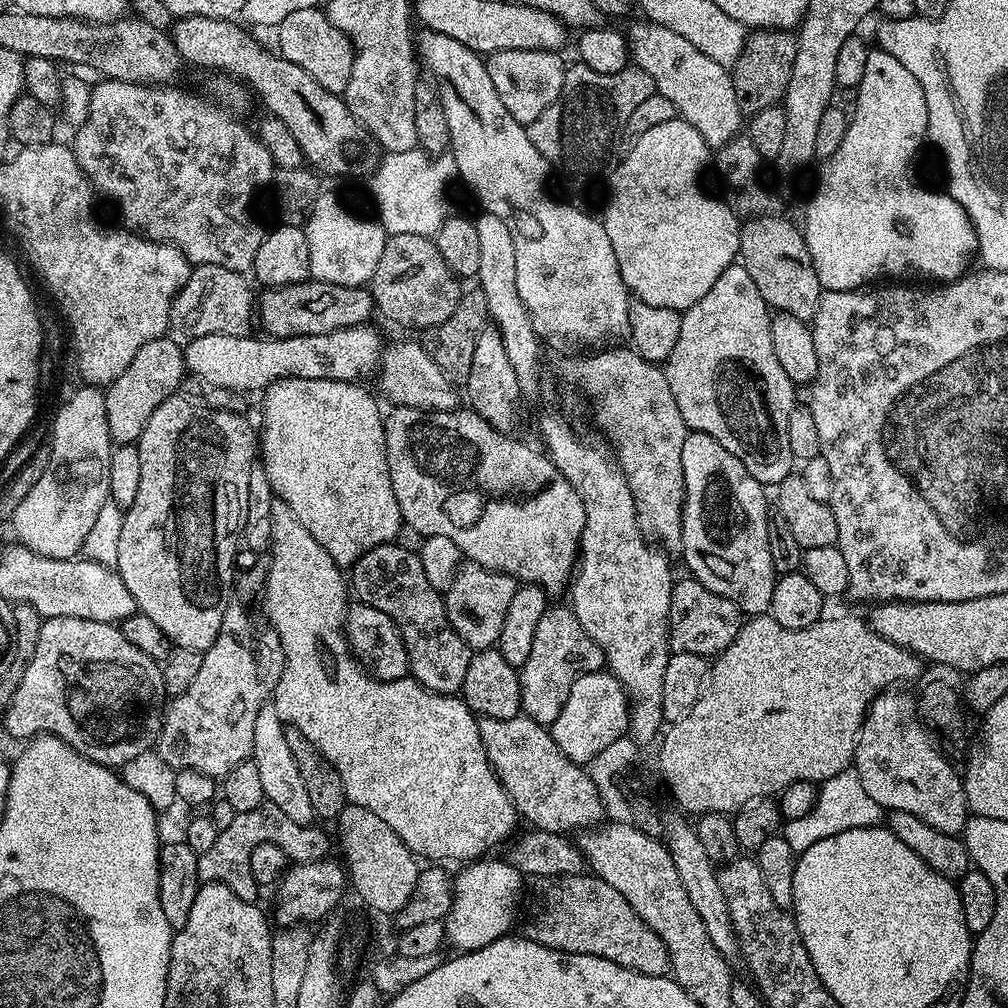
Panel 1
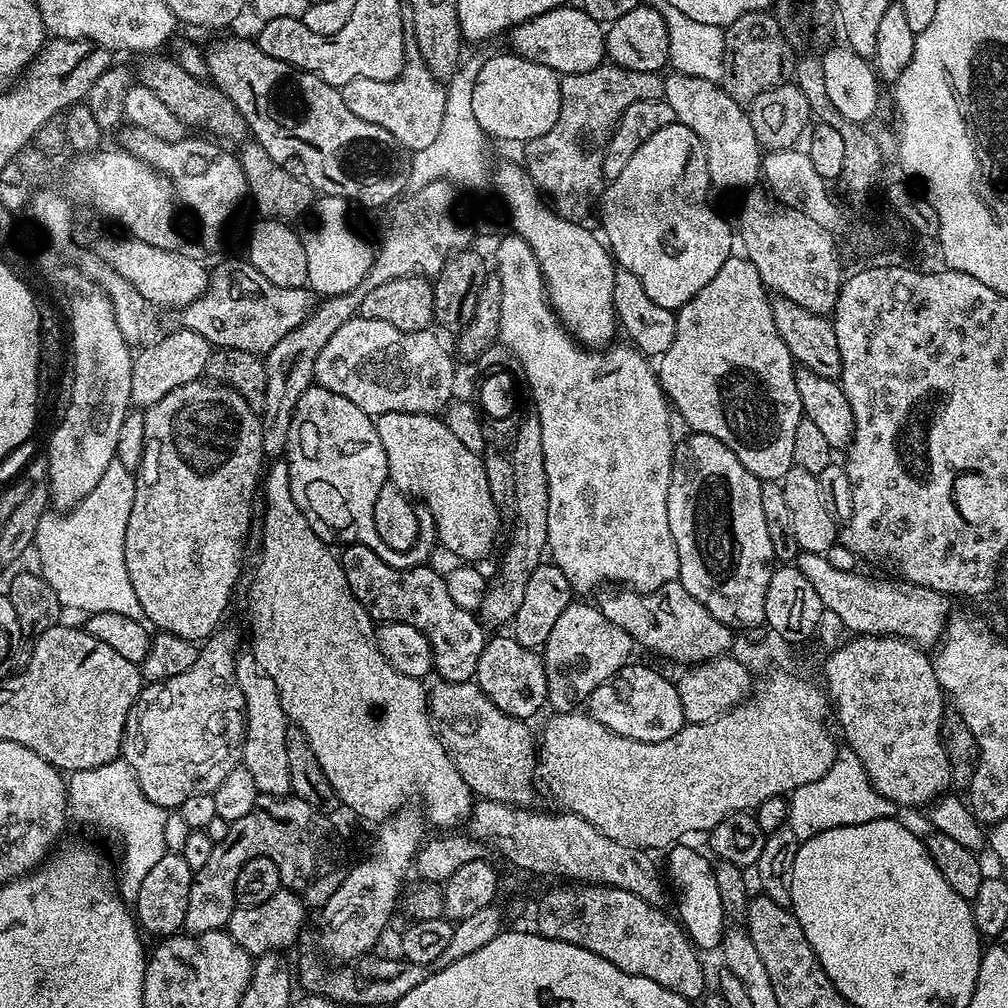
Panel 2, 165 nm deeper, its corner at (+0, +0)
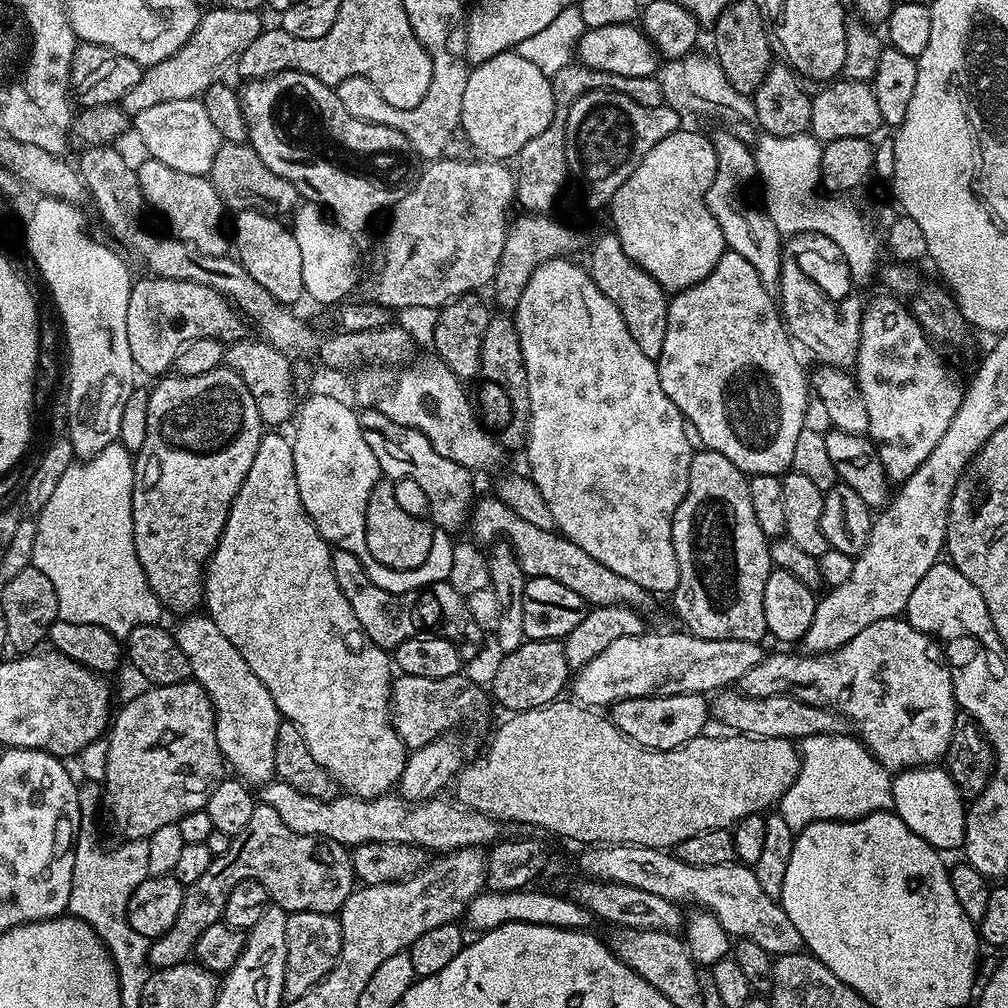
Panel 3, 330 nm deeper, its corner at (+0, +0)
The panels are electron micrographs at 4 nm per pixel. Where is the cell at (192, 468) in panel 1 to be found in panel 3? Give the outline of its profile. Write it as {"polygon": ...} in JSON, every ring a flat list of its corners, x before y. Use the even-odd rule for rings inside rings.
{"polygon":[[227,366,197,376,168,374,153,384,156,385,151,385,148,393,146,442,134,460,134,549,163,607,169,613,192,614,201,607,205,567,218,546,230,506,242,482,246,482,246,474,250,474,250,465,254,454,258,454,258,442,265,434,266,425,258,414,258,406,254,406,254,394,250,394,246,382]]}

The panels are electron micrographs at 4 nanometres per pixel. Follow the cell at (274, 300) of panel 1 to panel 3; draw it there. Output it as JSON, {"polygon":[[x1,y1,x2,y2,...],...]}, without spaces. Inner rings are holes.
{"polygon":[[151,274,145,277,145,280,137,279,133,283,130,306,126,306,126,339,130,342,130,354,136,367,143,375,145,372,156,378,167,373,189,340,214,338,231,342,249,335,245,317,218,290,198,282,167,280]]}

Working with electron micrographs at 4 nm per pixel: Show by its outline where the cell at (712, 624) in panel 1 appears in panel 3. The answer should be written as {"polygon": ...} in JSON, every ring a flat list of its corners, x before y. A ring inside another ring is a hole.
{"polygon":[[488,494,485,500,477,499,470,513,471,539,480,546,492,546,504,541,512,548,513,554,520,563,527,577,541,576,554,578,554,582,562,582,569,590,574,590,583,598,585,605,600,607,628,607,635,610,648,608,654,600,653,593,646,591,638,582,630,582,630,578,622,578,622,574,614,574,598,558,590,558,582,546,574,546,559,531,541,530,538,526,518,518,510,506,506,506,495,495]]}

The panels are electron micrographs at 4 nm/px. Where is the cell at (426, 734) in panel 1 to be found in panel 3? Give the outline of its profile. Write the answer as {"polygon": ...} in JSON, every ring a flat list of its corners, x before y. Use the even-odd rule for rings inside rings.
{"polygon":[[268,430,265,431,263,438,258,442,258,454,254,454,254,462,250,465,250,474,246,474,246,482,242,482,242,486,238,490,238,494,234,498,234,502,230,506,230,514,226,518,226,526,220,535,218,546,213,550,212,557,207,562,204,570,204,599,202,601,203,607,206,609,206,615,214,622,214,626,218,626,218,630,222,630,222,634,226,634,226,638,230,638,230,642,238,650,238,654,242,654,242,658,246,658,246,666,250,666,250,670,254,670,254,674,258,674,258,678,266,686,266,690,270,690,270,698,274,698,274,706,278,706,281,717,287,723,298,726,298,730,302,734,302,738,306,738,306,746,310,746,310,754,314,754,314,759,318,762,318,766,322,766,329,772,330,775,340,783,341,789,347,795,360,796,363,800,372,800,375,796,382,796,391,793,393,789,400,783,400,775,404,769,404,762,406,759,406,749,403,742,398,738,398,734,394,730,392,721,390,719,390,701,392,698,392,681,394,679,394,668,390,663,390,656,383,648,379,648,374,642,370,642,370,638,366,634,366,630,360,628,358,618,354,618,354,610,350,610,350,602,346,602,346,594,342,594,342,590,338,590,338,578,334,578,334,570,332,569,332,554,333,549,330,547,327,540,322,538,322,534,314,526,314,522,306,514,306,510,302,506,302,498,298,494,298,478,294,474,294,454,292,453,291,439,286,435,283,436,283,431]]}

